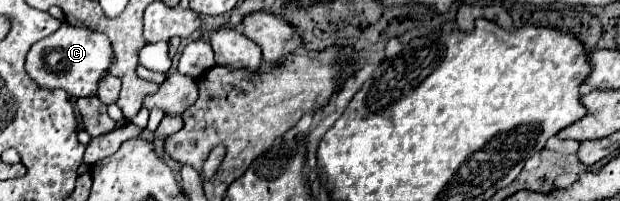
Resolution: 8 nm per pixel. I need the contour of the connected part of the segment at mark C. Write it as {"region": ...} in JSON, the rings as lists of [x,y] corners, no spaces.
{"region":[[[63,21],[55,33],[37,41],[31,47],[25,69],[31,75],[31,79],[35,79],[41,87],[65,89],[71,97],[87,97],[97,95],[99,79],[103,79],[113,61],[115,53],[107,35],[91,31],[87,27],[75,27]]]}

